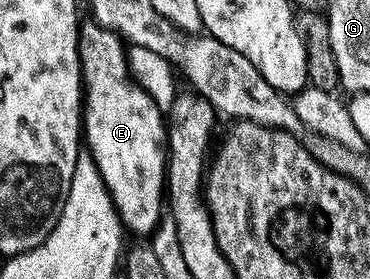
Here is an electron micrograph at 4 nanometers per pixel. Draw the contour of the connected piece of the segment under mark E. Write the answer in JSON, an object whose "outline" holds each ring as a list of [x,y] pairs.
{"outline":[[[92,20],[82,21],[79,26],[79,37],[77,47],[81,49],[81,76],[83,79],[83,140],[87,150],[92,154],[98,171],[102,174],[103,184],[109,190],[110,200],[117,214],[121,218],[122,227],[126,231],[134,230],[137,234],[152,235],[157,228],[157,223],[163,217],[163,203],[167,198],[167,122],[160,108],[156,106],[155,100],[137,83],[129,71],[129,59],[127,57],[127,46],[120,34],[114,30],[103,28],[98,22]]]}

